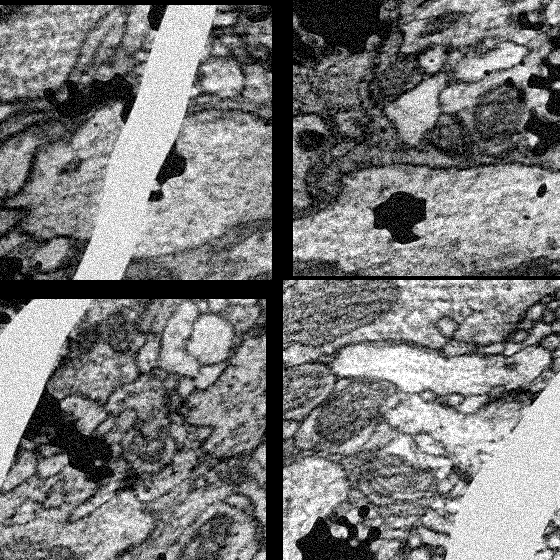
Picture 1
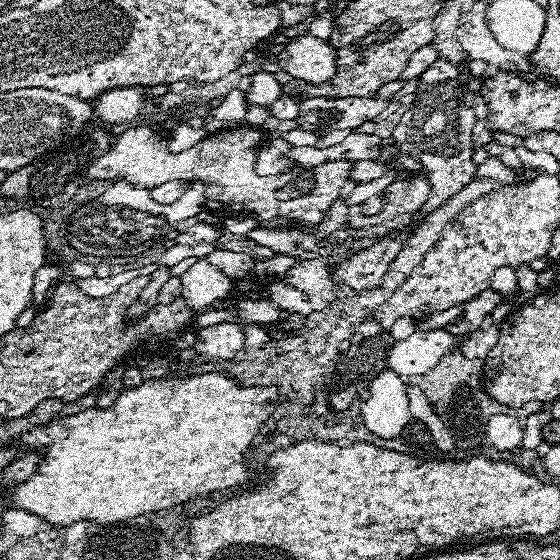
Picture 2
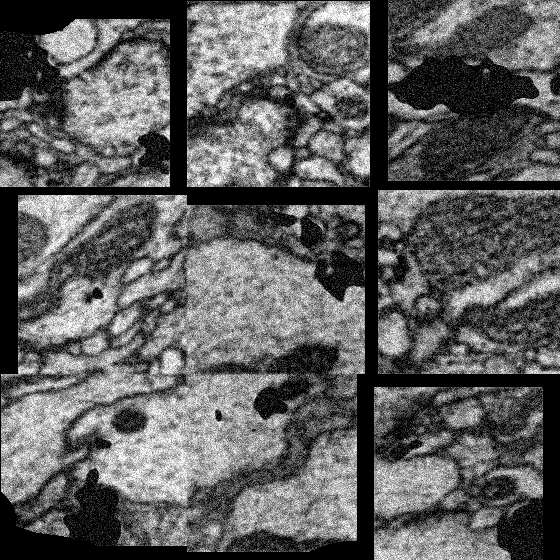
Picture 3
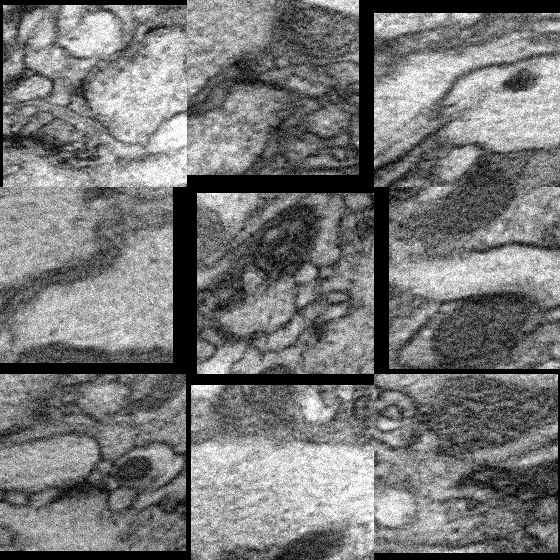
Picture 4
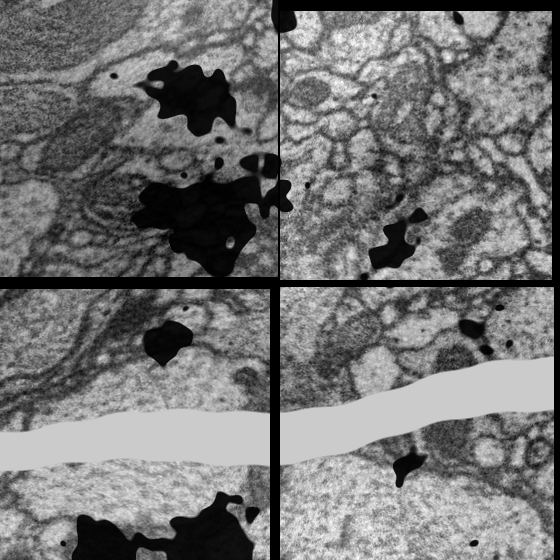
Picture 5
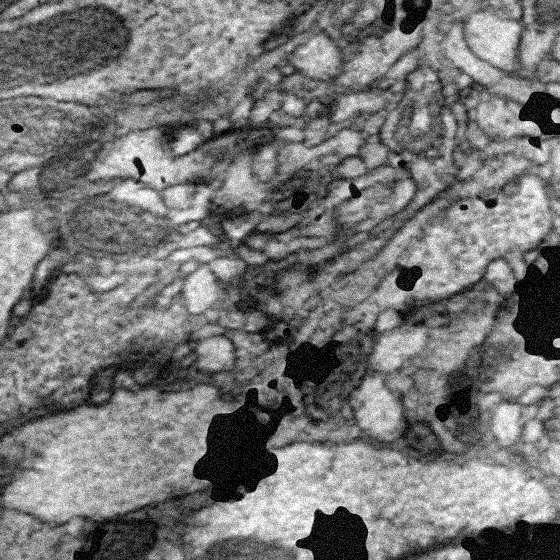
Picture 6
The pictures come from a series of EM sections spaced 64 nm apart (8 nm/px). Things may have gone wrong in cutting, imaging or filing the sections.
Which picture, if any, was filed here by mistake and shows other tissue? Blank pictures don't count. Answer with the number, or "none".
none

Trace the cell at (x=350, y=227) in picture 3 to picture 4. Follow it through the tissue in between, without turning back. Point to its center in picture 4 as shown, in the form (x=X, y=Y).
(x=365, y=408)

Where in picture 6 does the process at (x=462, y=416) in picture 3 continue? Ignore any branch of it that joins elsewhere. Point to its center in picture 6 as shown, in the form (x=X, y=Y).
(x=320, y=60)

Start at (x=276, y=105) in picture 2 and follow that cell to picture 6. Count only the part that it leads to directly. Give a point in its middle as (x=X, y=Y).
(x=294, y=107)

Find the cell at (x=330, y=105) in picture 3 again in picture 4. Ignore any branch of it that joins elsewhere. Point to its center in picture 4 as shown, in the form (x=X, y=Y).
(x=260, y=288)

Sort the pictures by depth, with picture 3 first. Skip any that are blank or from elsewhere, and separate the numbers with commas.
3, 4, 1, 5, 2, 6

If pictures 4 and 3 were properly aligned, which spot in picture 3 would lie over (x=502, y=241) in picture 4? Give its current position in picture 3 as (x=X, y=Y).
(x=517, y=68)

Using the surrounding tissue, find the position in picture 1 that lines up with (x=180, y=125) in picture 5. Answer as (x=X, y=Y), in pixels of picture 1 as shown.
(x=434, y=420)

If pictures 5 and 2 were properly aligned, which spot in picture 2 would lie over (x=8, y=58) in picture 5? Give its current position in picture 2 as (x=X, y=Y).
(x=6, y=61)

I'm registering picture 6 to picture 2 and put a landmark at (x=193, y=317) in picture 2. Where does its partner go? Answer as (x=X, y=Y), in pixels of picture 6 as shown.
(x=187, y=327)

